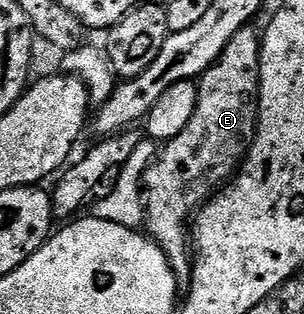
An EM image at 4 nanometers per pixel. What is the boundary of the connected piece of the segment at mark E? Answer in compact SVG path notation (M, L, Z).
M249 26L238 30L238 34L234 34L234 38L230 38L230 42L226 46L226 50L222 50L219 60L208 68L203 76L198 80L198 106L194 106L194 118L190 118L190 122L186 122L186 130L182 130L182 134L178 134L175 138L167 141L163 145L162 151L159 153L158 159L153 162L144 172L144 180L142 185L143 195L146 198L146 232L151 239L156 241L158 247L166 254L166 258L172 267L172 273L176 276L177 281L188 282L192 279L192 262L194 259L194 248L190 243L190 221L195 217L196 213L228 183L240 171L240 166L248 156L250 146L256 141L256 125L260 119L260 42L262 36L255 27Z

